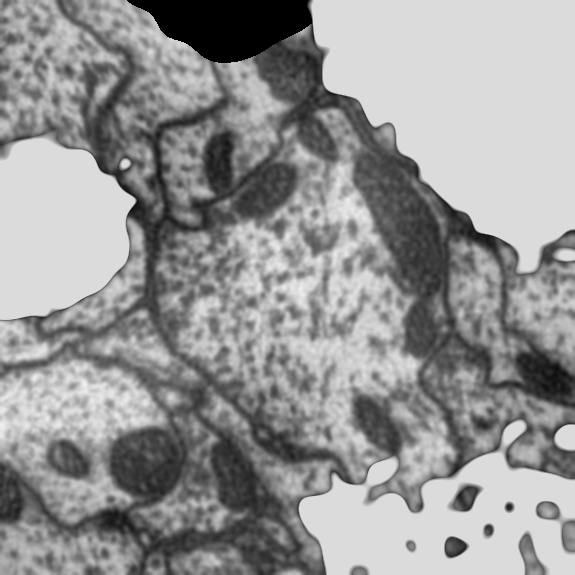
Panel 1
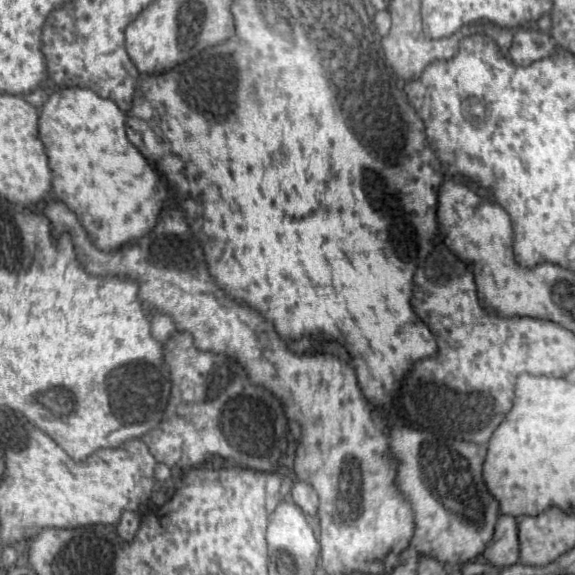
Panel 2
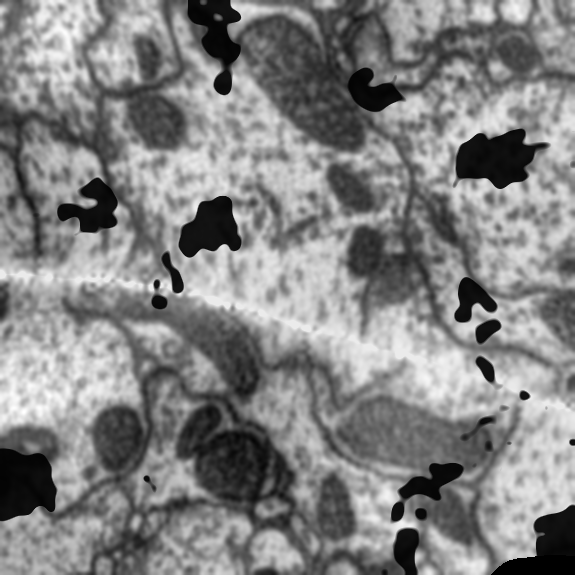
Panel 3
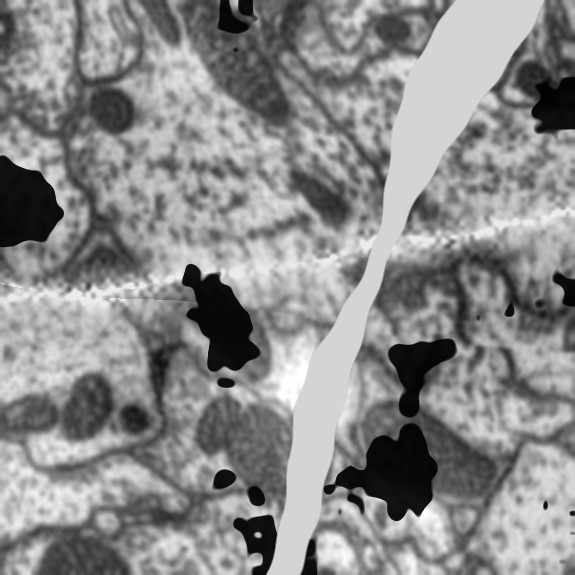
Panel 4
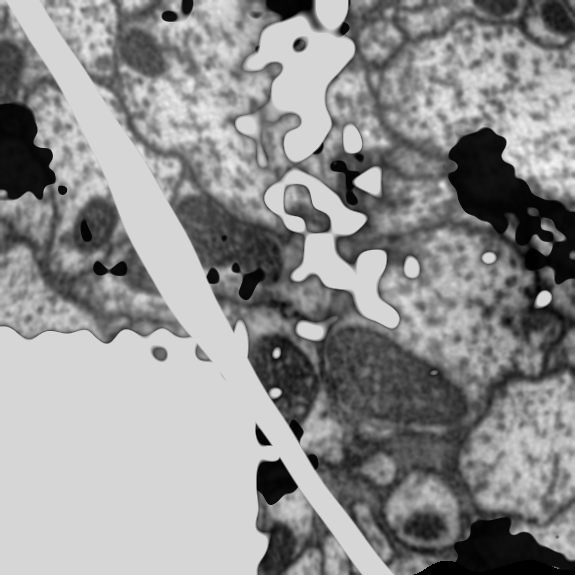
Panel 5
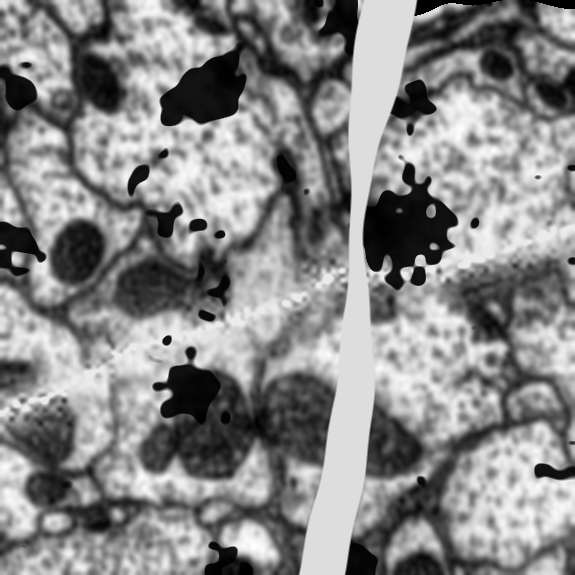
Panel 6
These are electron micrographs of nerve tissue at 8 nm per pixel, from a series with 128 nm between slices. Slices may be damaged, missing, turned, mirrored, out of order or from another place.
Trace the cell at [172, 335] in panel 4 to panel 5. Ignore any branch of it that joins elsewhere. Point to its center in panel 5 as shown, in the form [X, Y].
[202, 243]

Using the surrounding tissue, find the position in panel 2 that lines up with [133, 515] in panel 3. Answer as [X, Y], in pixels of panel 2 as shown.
[152, 466]

